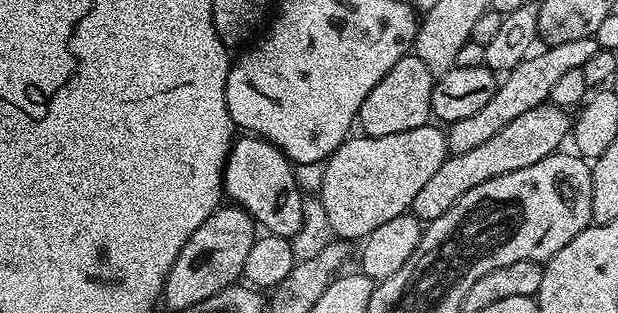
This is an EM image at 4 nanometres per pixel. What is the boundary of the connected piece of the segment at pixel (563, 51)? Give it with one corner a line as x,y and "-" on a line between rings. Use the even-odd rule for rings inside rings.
586,37
572,39
570,43
548,45
540,48
540,53
532,52
496,84
493,99
489,99
489,103
485,103
485,107
481,107
477,115
457,119
446,126
448,154
473,151
473,147
478,147
479,144
486,143
491,136
497,135
501,127
513,123
517,115
525,115
525,111
533,111
533,107
544,104
550,98
557,79
561,79
561,75
566,75
569,71
582,69
592,55
597,55
599,49
594,37

